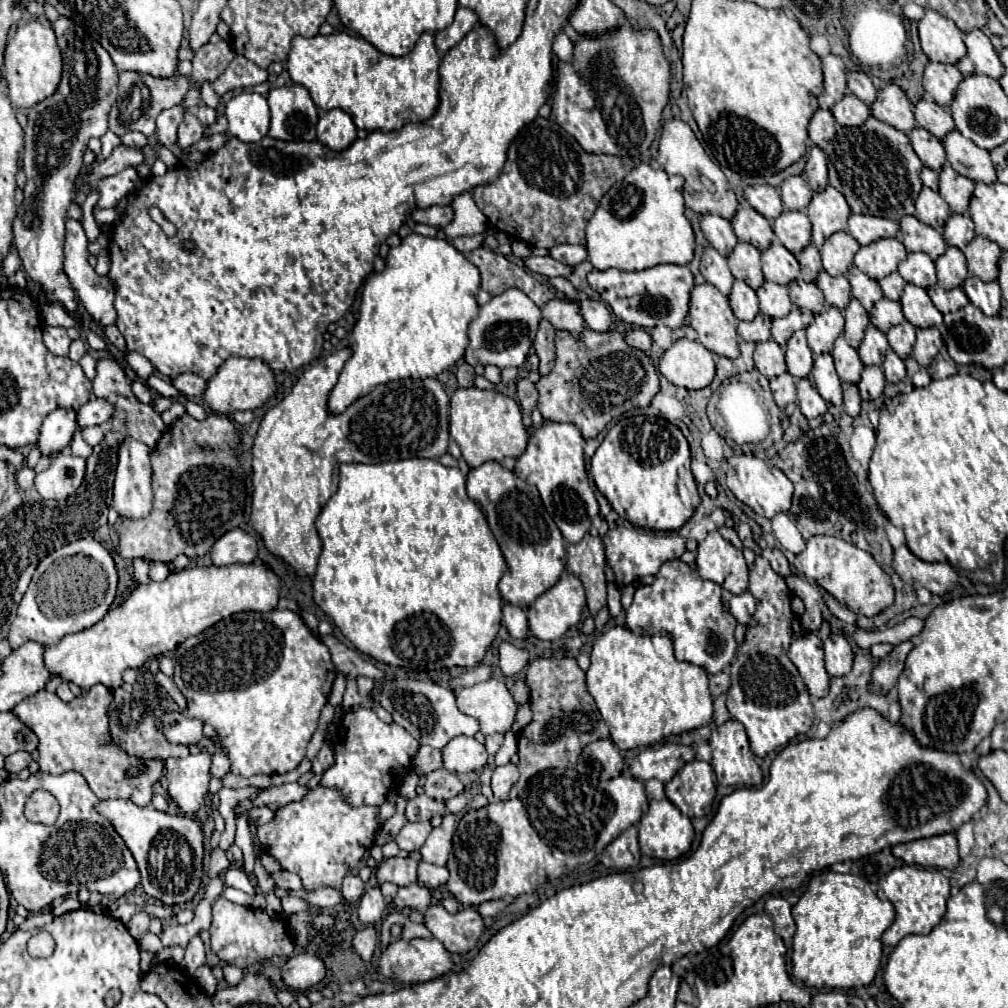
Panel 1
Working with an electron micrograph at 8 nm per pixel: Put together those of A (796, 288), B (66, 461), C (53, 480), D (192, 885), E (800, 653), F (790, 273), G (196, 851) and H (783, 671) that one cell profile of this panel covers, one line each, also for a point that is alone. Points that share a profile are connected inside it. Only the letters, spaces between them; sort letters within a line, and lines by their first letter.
A
B C
D G
E
F
H

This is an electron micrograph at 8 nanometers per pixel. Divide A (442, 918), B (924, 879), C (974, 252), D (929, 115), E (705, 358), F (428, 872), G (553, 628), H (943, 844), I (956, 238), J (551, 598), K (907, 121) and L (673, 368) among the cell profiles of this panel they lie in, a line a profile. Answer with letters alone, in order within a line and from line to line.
A
B
C
D
E L
F
G J
H
I
K

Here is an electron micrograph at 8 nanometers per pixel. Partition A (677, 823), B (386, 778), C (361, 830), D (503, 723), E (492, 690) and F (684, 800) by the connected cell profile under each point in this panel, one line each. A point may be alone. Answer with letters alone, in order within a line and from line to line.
A
B
C
D E
F

